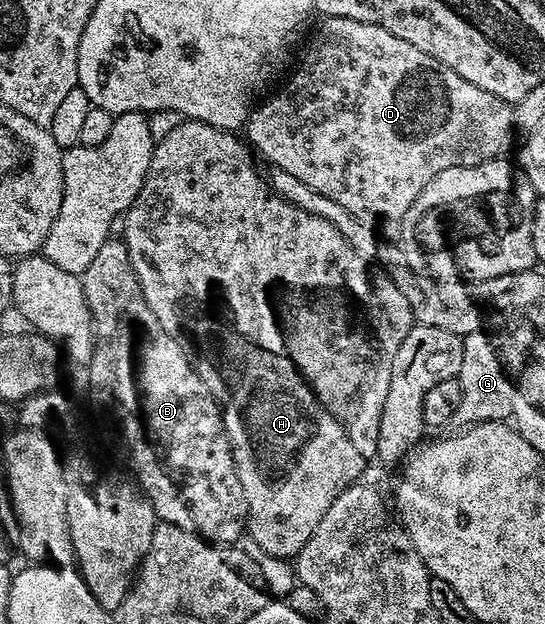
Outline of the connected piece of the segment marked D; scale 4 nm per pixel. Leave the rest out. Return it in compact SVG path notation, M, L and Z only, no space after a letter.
M324 18L321 23L320 31L309 40L308 51L305 52L300 67L293 72L292 79L273 98L265 97L249 114L246 123L247 141L251 149L261 159L264 157L268 164L282 168L282 172L290 172L290 176L298 176L298 180L310 184L314 192L322 192L322 196L330 196L330 200L342 204L342 208L346 208L346 212L350 212L354 220L362 220L362 224L379 232L385 239L395 239L399 235L400 225L406 212L410 212L410 204L418 200L418 192L422 192L422 188L426 188L426 184L430 184L430 180L434 180L438 172L446 168L482 164L489 158L497 157L503 151L500 149L503 148L508 133L511 135L514 130L512 106L498 96L486 92L486 88L478 88L478 84L470 84L470 80L462 80L462 76L458 76L454 68L446 68L446 64L434 60L434 56L426 56L426 52L414 48L414 44L406 44L406 40L398 40L398 36L386 32L386 28L378 24L366 24L362 20L349 18Z

